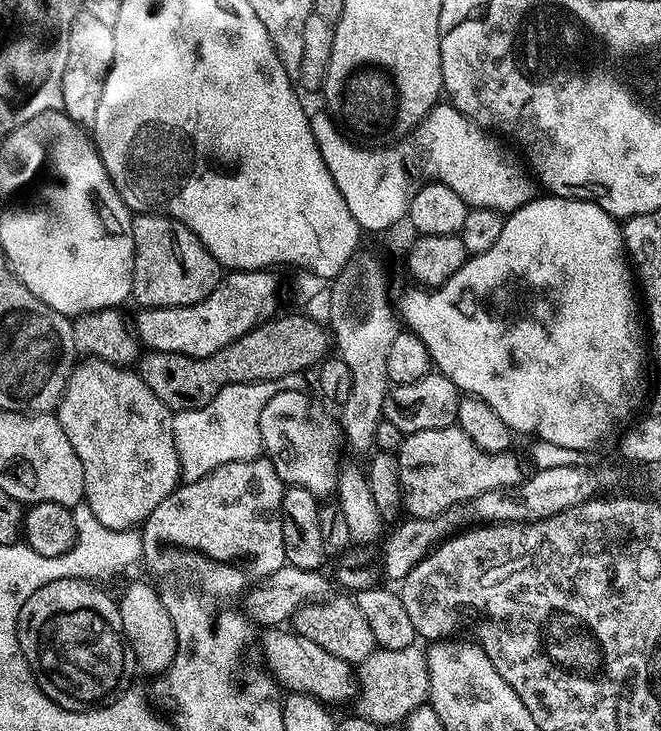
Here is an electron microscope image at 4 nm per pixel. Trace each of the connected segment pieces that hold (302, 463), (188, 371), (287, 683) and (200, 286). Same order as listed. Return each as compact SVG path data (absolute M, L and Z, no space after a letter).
M292 388L286 389L285 392L284 389L278 390L262 410L260 429L264 452L267 459L272 461L277 474L295 487L310 490L310 494L314 494L317 498L325 498L324 496L330 495L331 497L337 491L336 432L338 436L338 420L335 415L331 416L323 408L325 405L319 399L316 400L311 400L306 393L295 392Z
M307 314L282 316L259 324L242 338L222 346L222 350L206 358L145 351L138 360L142 382L146 382L146 386L158 394L158 398L169 410L177 413L206 406L231 384L257 384L263 380L283 382L295 372L315 369L330 352L330 336L325 325L314 322Z
M272 626L265 632L268 633L260 640L264 647L263 663L281 689L289 693L301 692L303 696L313 696L315 700L328 706L332 706L332 703L340 704L346 699L349 701L353 697L353 665L347 664L342 658L334 658L334 654L322 650L318 642L310 642L310 638L299 636L296 631L287 627Z
M140 214L132 221L134 234L134 274L132 275L133 301L137 300L140 308L173 308L174 306L190 306L194 302L202 302L215 290L222 279L220 264L202 246L198 237L185 224L170 219L169 216Z

